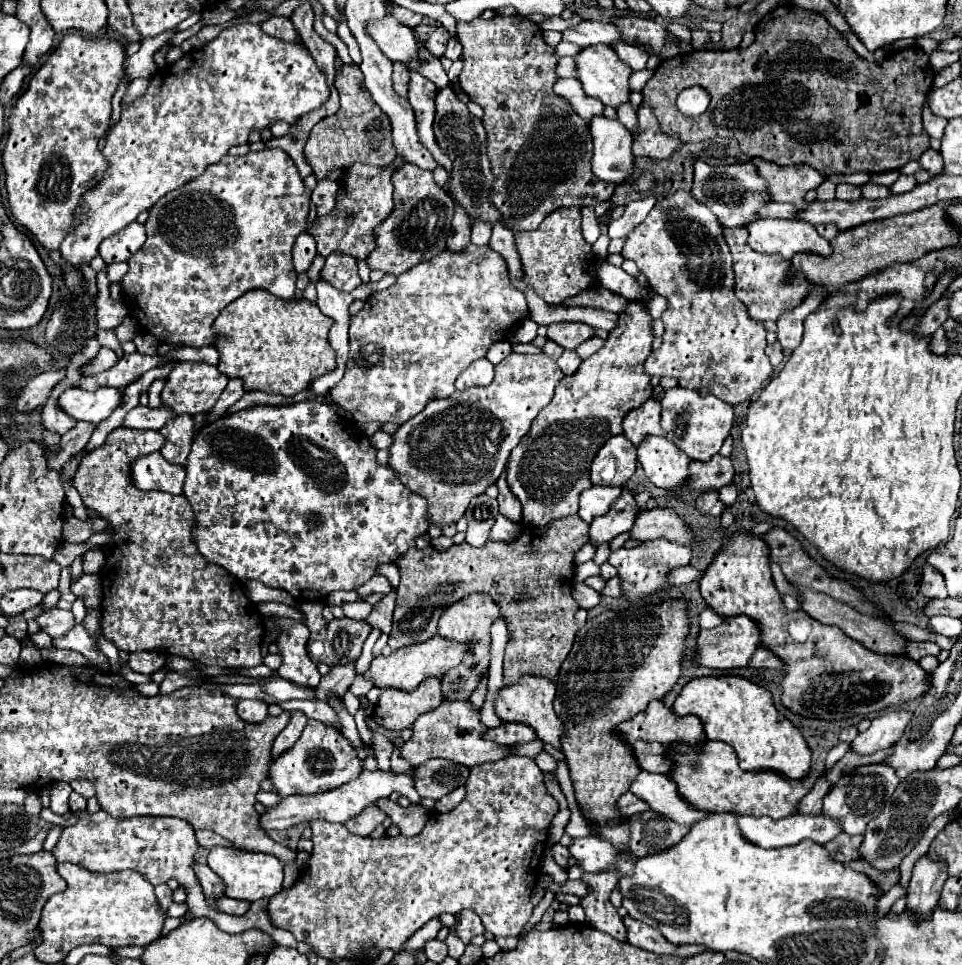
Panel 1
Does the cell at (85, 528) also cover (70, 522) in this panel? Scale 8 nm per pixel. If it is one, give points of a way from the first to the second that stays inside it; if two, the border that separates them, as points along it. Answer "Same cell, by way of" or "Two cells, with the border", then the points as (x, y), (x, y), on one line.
Same cell, by way of (78, 525)

